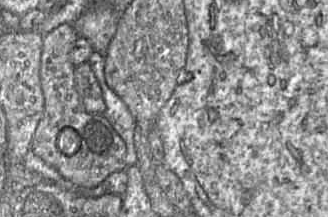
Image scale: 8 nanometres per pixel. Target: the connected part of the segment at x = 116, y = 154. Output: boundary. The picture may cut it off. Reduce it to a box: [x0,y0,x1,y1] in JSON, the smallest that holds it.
[31,24,126,189]

